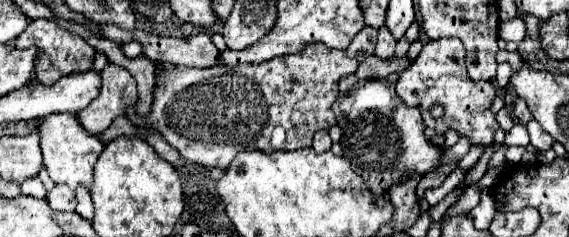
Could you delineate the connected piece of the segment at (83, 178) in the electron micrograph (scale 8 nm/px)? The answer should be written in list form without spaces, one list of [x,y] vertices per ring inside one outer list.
[[[59,112],[39,118],[39,136],[41,136],[41,152],[43,152],[43,164],[55,184],[67,184],[69,188],[77,188],[83,184],[87,190],[93,184],[93,164],[97,162],[97,156],[103,152],[103,144],[97,136],[91,136],[83,130],[83,126],[77,122],[75,114]]]

